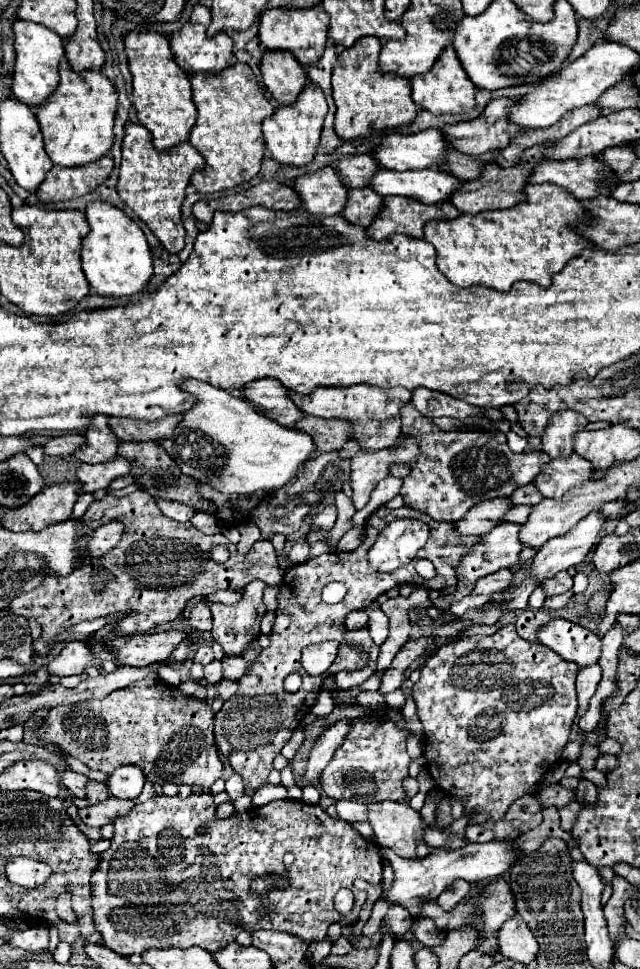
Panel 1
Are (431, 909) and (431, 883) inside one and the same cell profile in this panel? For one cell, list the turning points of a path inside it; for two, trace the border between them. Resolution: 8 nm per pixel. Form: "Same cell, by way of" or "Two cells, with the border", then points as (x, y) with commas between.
Two cells, with the border (436, 900), (424, 903), (422, 911), (427, 918), (430, 918), (437, 925), (439, 930), (446, 933)

